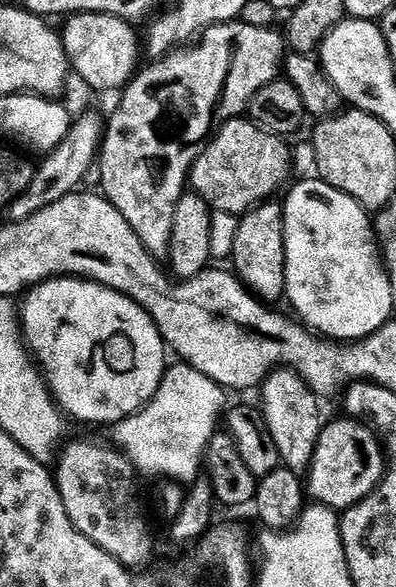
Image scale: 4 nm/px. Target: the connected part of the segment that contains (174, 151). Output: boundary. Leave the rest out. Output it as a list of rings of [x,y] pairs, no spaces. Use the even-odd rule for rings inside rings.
[[[238,19],[209,26],[190,47],[180,48],[151,63],[153,65],[147,70],[136,72],[122,90],[123,98],[111,121],[109,117],[106,122],[103,146],[97,158],[97,174],[103,184],[102,196],[113,203],[121,215],[125,215],[125,223],[137,231],[137,239],[141,239],[145,251],[160,263],[166,262],[170,255],[173,215],[178,201],[188,192],[195,161],[219,129],[234,117],[244,116],[251,108],[253,95],[280,76],[285,60],[284,34],[263,25],[246,25],[244,21]]]

